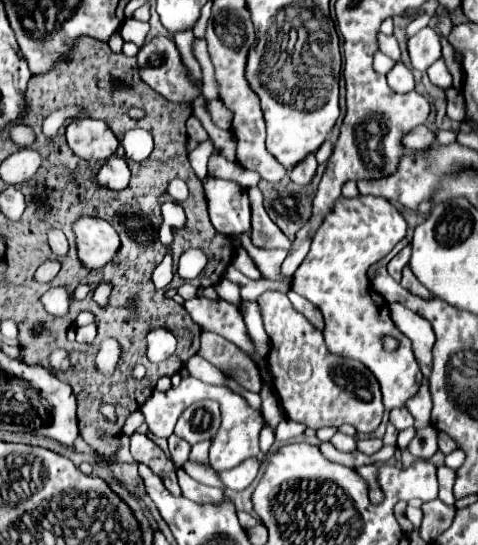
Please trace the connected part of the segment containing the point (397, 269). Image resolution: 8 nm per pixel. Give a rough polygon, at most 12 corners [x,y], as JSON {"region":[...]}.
{"region":[[405,246],[389,264],[387,272],[399,282],[409,262],[411,246]]}

